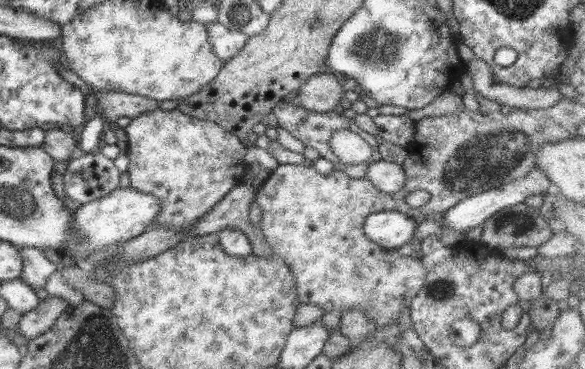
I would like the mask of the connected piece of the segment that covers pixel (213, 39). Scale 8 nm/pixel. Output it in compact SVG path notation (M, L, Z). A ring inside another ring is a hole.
M217 21L206 23L206 33L208 34L208 44L212 46L212 52L223 62L232 59L232 56L239 53L246 39L249 37L239 31L230 31Z

